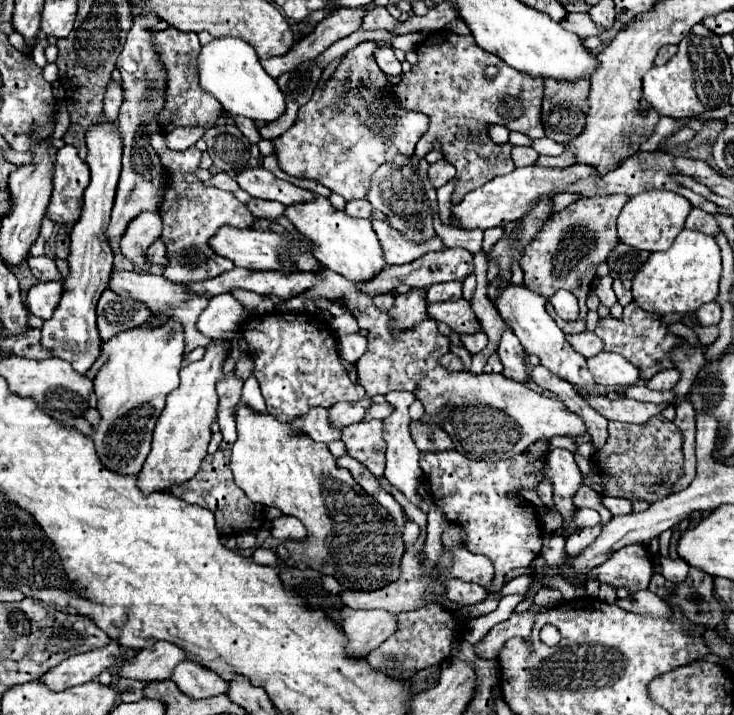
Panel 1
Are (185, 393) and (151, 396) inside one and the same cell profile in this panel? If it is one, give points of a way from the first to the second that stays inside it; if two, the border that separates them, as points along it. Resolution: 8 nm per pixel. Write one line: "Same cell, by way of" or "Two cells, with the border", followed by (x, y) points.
Two cells, with the border (137, 475), (140, 473), (150, 453), (153, 431), (160, 414), (164, 411), (167, 397), (180, 385), (179, 373), (183, 366)

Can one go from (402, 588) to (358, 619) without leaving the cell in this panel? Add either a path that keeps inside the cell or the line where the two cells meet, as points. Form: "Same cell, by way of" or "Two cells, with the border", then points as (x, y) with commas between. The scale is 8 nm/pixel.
Two cells, with the border (343, 605), (349, 606), (353, 609), (360, 610), (380, 609), (397, 615)

